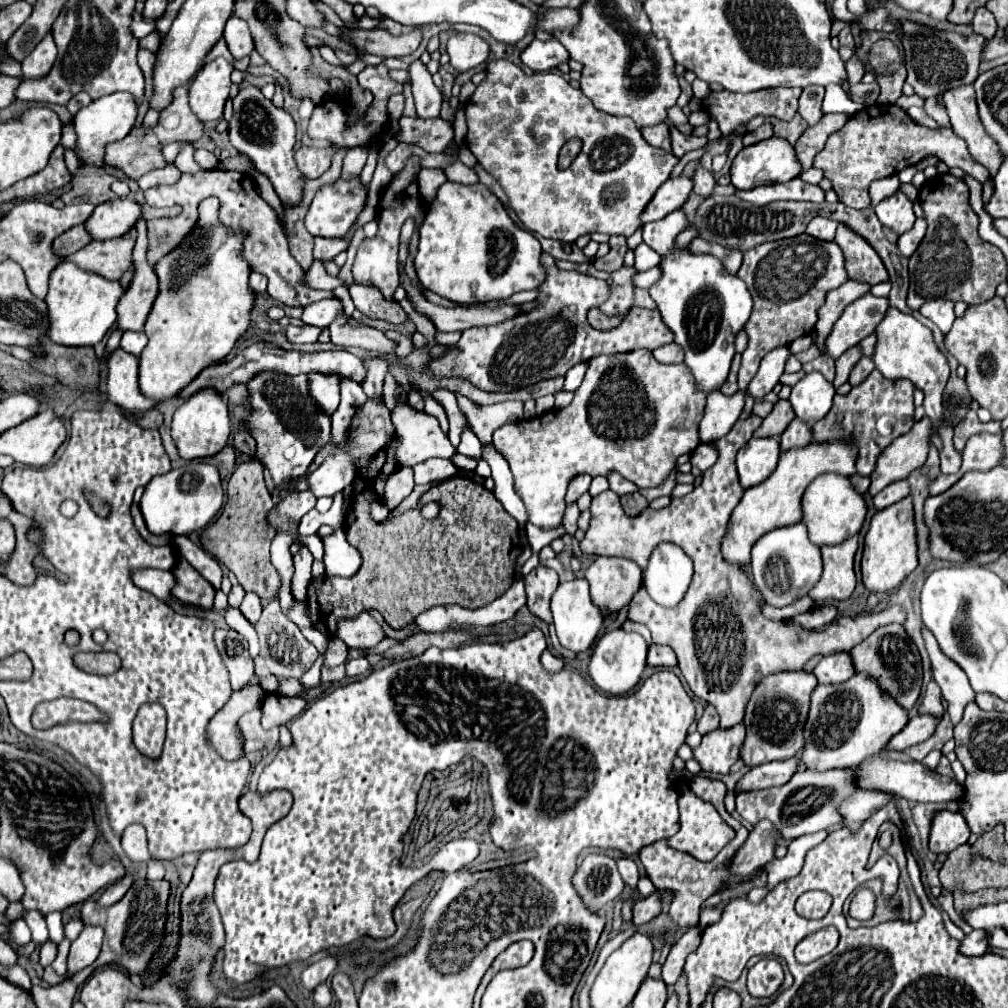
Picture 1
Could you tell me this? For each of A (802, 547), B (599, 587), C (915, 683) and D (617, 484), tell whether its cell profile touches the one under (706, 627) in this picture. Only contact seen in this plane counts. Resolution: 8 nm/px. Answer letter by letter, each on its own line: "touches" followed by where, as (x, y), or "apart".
A: touches (756, 588)
B: touches (623, 557)
C: touches (873, 631)
D: touches (614, 491)

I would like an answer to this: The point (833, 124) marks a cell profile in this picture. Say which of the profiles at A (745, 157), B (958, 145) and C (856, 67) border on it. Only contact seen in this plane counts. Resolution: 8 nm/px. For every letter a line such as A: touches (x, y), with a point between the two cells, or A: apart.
A: touches (797, 159)
B: touches (827, 138)
C: apart

